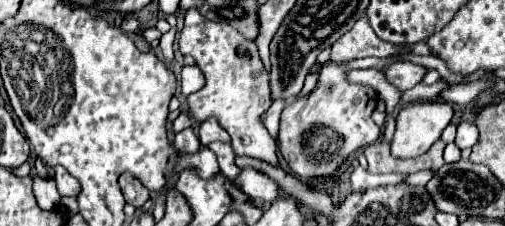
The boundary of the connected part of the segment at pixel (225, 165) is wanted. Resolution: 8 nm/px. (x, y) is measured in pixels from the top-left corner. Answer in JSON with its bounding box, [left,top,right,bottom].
[208,142,238,180]

